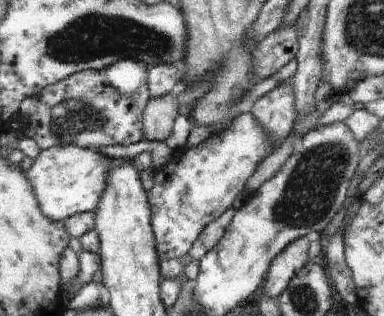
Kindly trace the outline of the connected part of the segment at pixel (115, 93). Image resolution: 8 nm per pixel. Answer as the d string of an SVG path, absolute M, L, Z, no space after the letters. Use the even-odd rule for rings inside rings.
M122 58L104 69L88 69L70 75L60 82L48 85L38 94L25 98L19 106L20 114L24 114L24 130L33 138L41 149L65 144L91 149L105 149L114 145L131 145L145 138L143 133L143 110L151 96L147 87L147 69L142 61Z

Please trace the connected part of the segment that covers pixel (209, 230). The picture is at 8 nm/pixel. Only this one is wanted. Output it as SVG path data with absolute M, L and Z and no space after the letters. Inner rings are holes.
M228 207L216 220L208 223L202 229L202 232L192 243L188 252L192 258L196 258L196 260L204 258L204 256L206 256L206 254L220 242L228 225L232 222L236 211L237 210L234 207Z

